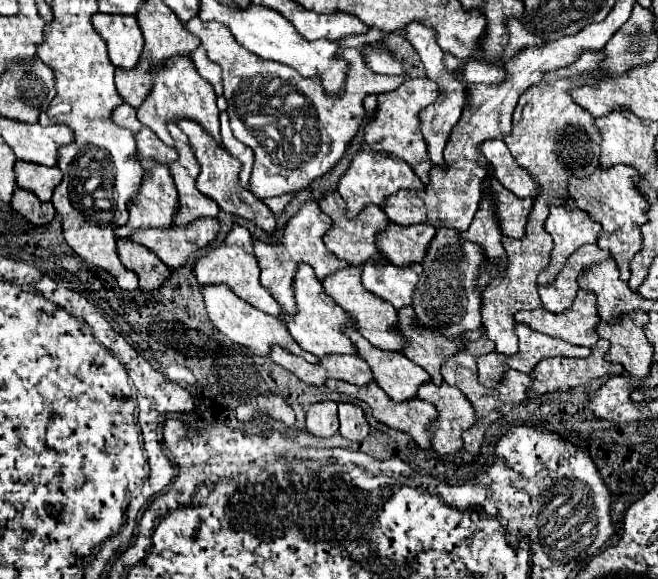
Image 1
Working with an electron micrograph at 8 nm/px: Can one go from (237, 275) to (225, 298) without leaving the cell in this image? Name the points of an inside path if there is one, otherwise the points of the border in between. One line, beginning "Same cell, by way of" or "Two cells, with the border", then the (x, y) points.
Two cells, with the border (200, 284), (225, 283), (225, 285), (228, 285), (233, 290), (233, 293), (237, 294), (237, 297), (246, 301), (249, 305), (269, 315), (278, 317)

